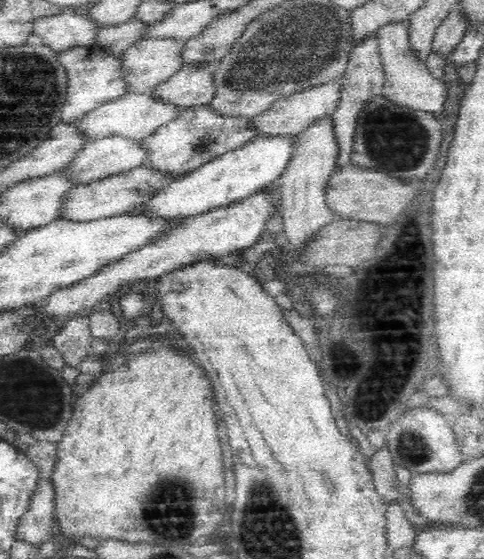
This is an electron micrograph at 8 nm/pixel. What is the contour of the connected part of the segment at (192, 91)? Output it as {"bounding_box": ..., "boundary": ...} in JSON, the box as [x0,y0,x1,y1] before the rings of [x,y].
{"bounding_box":[150,67,214,111],"boundary":[[[180,67],[150,91],[160,104],[172,104],[178,111],[207,105],[214,95],[212,71],[202,67]]]}

